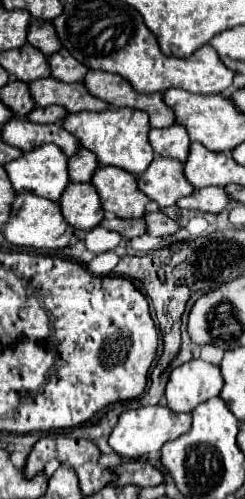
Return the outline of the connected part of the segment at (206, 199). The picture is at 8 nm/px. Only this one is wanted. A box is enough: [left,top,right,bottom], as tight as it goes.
[177,186,229,212]

